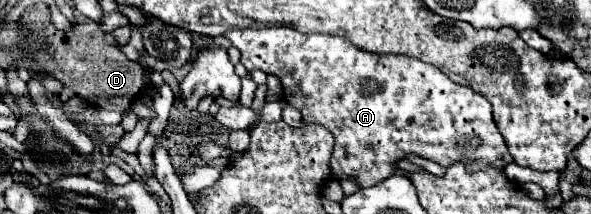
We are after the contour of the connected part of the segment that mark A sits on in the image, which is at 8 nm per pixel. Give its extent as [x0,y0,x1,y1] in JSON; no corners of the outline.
[225,26,513,188]

